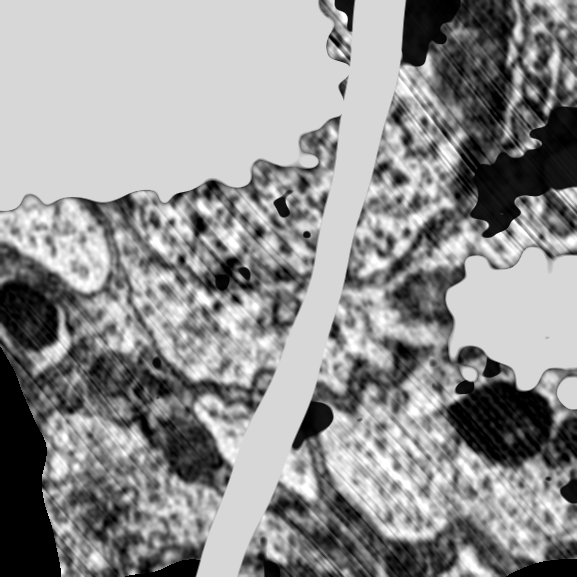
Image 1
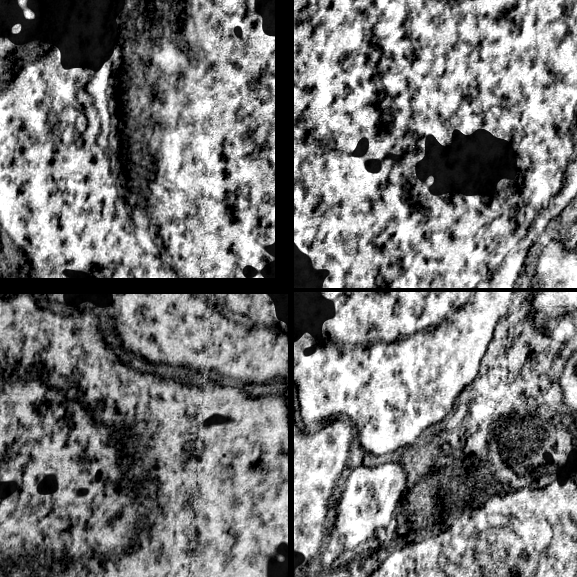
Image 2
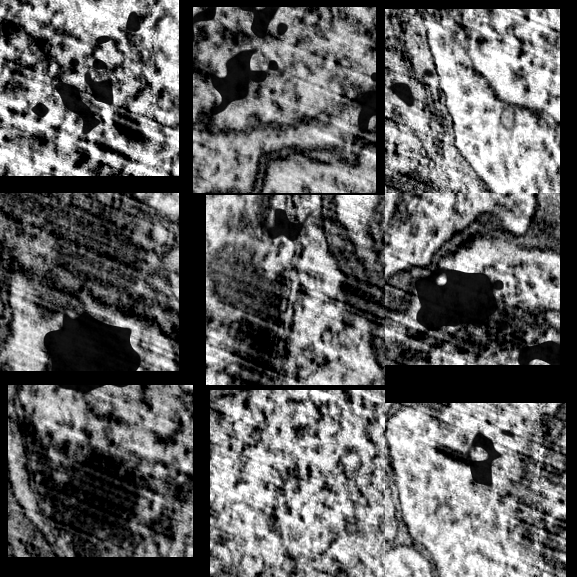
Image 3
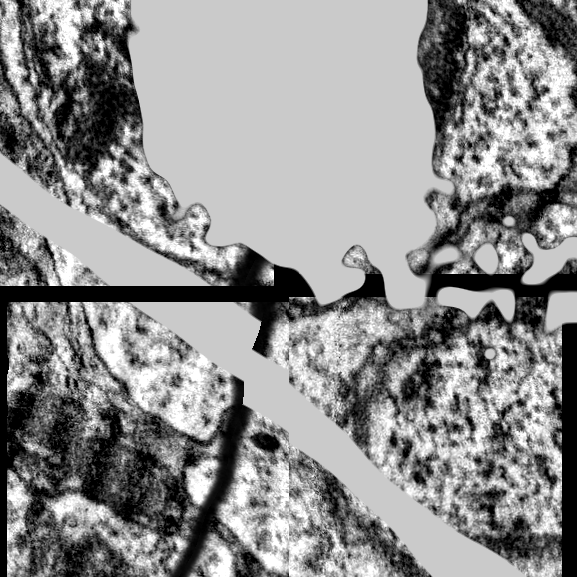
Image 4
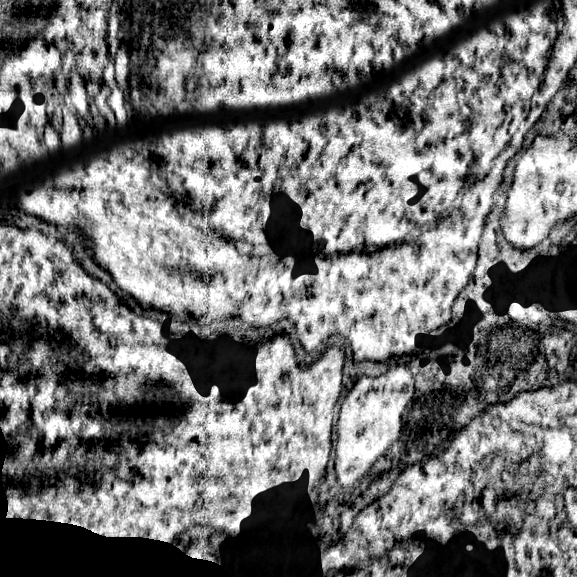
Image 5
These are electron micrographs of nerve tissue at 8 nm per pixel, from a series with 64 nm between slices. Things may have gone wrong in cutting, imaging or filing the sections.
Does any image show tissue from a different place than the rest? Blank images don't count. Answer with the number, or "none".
none

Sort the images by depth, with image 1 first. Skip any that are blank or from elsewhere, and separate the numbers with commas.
1, 5, 2, 4, 3

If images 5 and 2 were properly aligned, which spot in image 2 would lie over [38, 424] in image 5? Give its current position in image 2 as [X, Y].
[30, 480]

